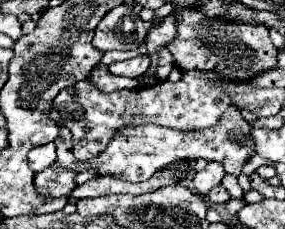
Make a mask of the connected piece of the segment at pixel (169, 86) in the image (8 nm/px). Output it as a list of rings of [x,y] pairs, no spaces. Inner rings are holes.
[[[190,70],[184,72],[182,80],[178,82],[166,80],[166,82],[158,82],[152,88],[140,86],[140,88],[120,90],[112,94],[102,94],[100,90],[96,90],[96,86],[90,80],[84,80],[58,92],[50,108],[50,118],[60,126],[70,128],[74,156],[79,161],[88,161],[106,148],[106,144],[112,140],[118,128],[144,126],[144,124],[190,126],[190,120],[198,120],[200,112],[202,112],[202,120],[214,120],[216,124],[222,112],[232,104],[232,100],[228,98],[226,92],[214,88],[212,80],[222,80],[222,78],[214,72]]]

